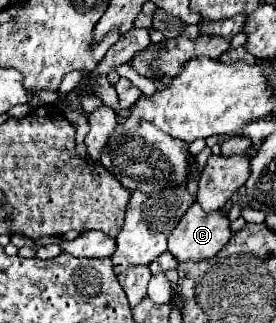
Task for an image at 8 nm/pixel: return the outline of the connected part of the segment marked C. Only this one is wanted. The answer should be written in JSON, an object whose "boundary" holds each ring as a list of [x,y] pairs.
{"boundary":[[[194,203],[168,237],[168,251],[178,261],[202,261],[214,257],[230,237],[230,219],[222,209],[206,213]]]}

